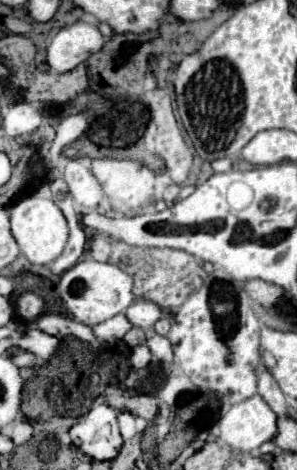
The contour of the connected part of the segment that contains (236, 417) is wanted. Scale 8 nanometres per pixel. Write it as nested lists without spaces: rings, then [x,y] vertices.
[[[260,395],[234,405],[230,415],[232,425],[220,423],[220,439],[236,451],[256,451],[278,431],[278,417]]]

